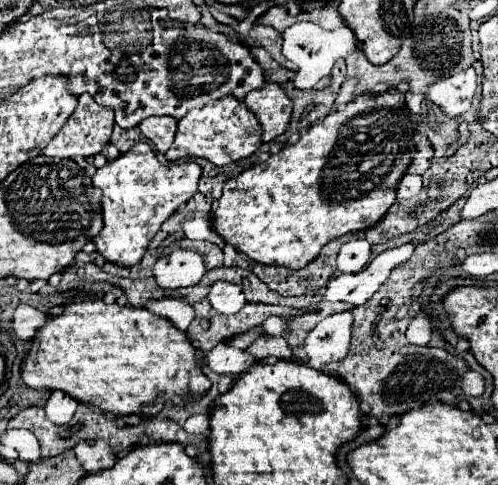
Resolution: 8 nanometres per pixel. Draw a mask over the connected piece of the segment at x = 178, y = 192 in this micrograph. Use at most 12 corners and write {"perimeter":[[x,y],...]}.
{"perimeter":[[146,142],[98,168],[96,250],[138,264],[196,194],[196,162],[164,166]]}

